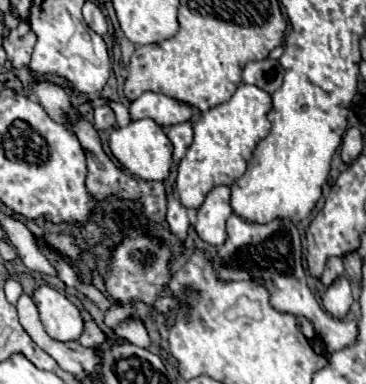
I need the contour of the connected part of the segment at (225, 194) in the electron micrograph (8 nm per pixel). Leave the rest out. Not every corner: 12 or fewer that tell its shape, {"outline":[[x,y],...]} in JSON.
{"outline":[[212,188],[196,212],[196,234],[212,246],[226,240],[230,188]]}

